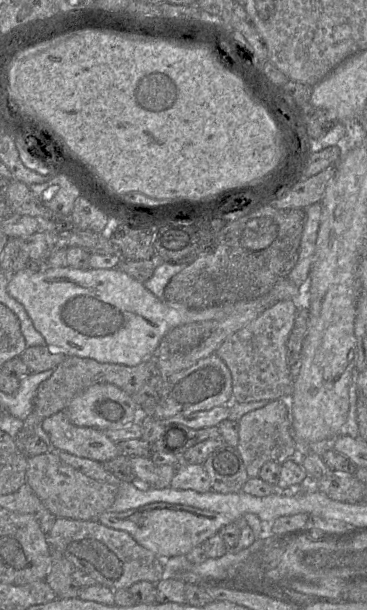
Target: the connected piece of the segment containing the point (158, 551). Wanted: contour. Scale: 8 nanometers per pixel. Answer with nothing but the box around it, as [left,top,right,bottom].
[98,502,234,561]

